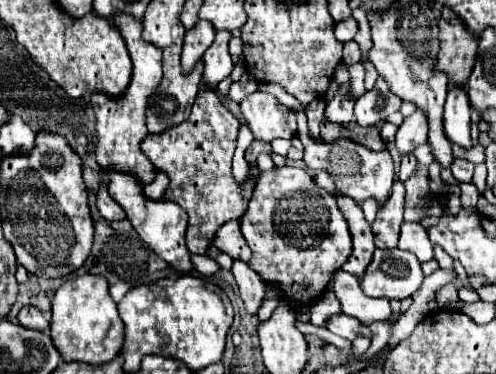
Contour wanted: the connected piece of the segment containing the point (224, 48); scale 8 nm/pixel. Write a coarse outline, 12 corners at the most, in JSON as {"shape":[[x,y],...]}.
{"shape":[[216,32],[204,54],[202,88],[214,90],[232,74],[230,32]]}

